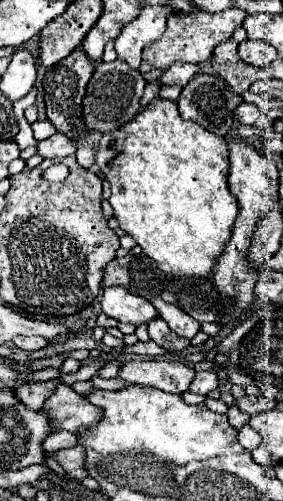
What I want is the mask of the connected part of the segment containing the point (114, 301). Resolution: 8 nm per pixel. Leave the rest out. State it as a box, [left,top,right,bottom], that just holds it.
[102,286,160,326]

